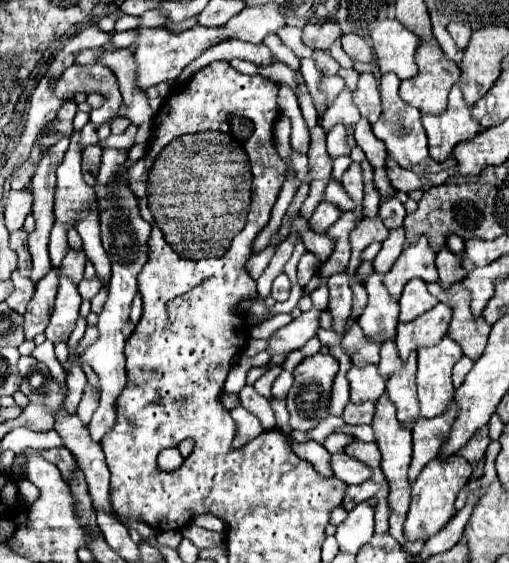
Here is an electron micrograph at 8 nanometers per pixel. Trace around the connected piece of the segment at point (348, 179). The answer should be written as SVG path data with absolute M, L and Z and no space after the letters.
M351 163L349 169L343 173L343 187L349 193L349 197L357 203L357 219L361 219L361 203L363 203L363 175L361 175L361 165L359 163Z

